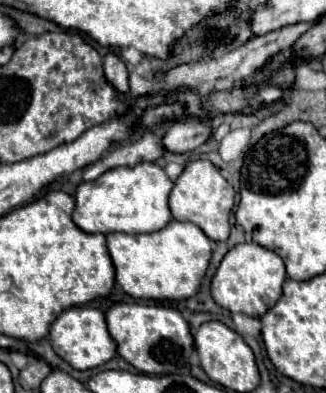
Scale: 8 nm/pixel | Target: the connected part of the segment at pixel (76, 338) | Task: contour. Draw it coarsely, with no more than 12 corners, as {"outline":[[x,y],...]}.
{"outline":[[63,310],[49,342],[75,370],[115,356],[103,312]]}

